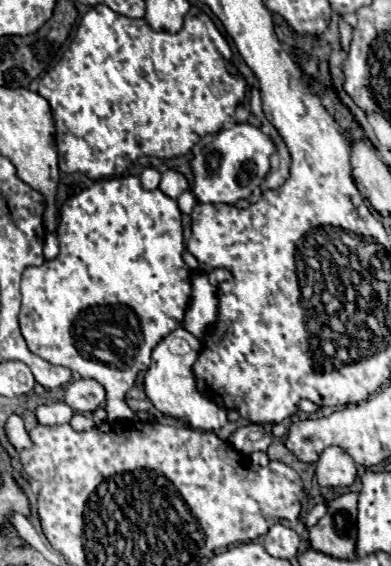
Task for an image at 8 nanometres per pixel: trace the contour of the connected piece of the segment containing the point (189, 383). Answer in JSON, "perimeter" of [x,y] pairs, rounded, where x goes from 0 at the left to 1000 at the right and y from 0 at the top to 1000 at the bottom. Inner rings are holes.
{"perimeter":[[[471,578],[445,581],[435,592],[425,592],[394,617],[389,617],[389,641],[373,655],[368,666],[368,687],[379,705],[394,712],[394,719],[404,726],[414,726],[430,737],[450,737],[476,744],[486,754],[517,758],[517,761],[558,761],[568,751],[578,751],[578,723],[558,719],[552,712],[542,712],[537,705],[522,705],[522,698],[512,698],[501,691],[501,677],[491,670],[491,641],[501,638],[501,627],[512,620],[512,599],[496,595],[486,585],[476,585]],[[440,599],[471,599],[486,606],[486,620],[460,627],[460,624],[440,624],[435,620],[435,602]]]}

